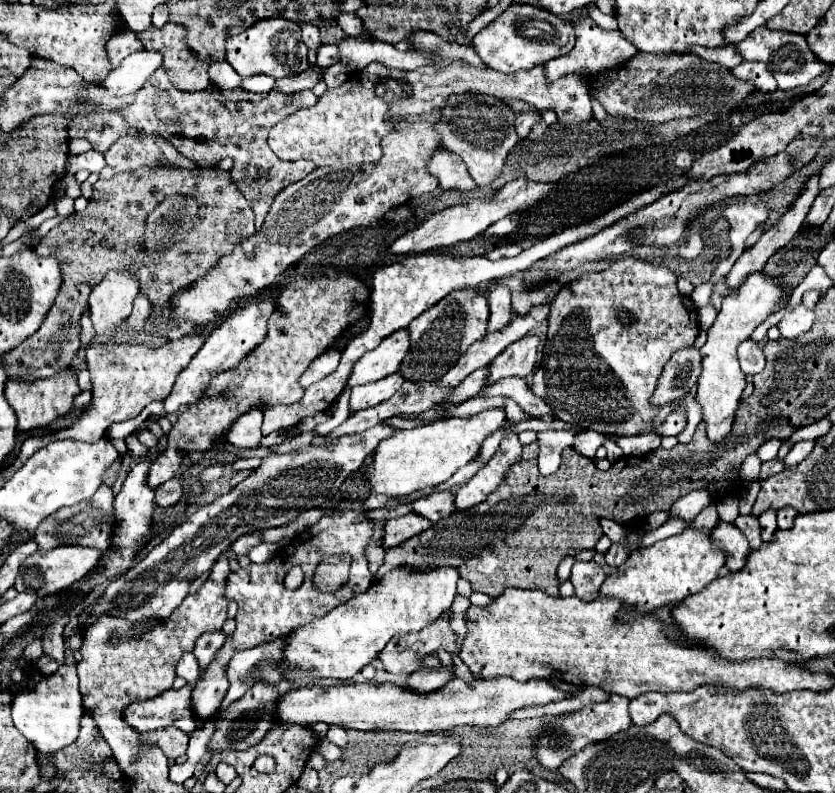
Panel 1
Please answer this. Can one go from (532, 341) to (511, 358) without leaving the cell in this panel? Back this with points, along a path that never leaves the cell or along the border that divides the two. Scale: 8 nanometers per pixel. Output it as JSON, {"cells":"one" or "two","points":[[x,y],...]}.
{"cells":"one","points":[[522,352]]}

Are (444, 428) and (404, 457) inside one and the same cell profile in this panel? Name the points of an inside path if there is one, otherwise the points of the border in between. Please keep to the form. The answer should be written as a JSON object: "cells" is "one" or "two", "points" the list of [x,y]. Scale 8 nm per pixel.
{"cells":"one","points":[[416,442]]}

